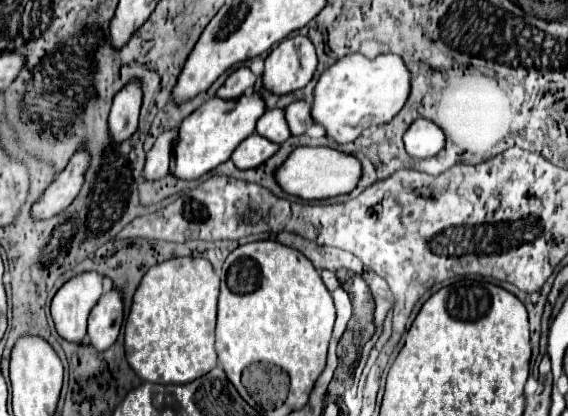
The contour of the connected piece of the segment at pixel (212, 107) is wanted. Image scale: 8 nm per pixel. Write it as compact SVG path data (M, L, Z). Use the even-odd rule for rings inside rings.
M244 94L244 98L224 102L220 98L212 98L204 102L196 112L192 112L180 126L178 136L172 144L172 162L170 174L178 180L198 180L206 172L214 170L222 162L226 162L236 146L252 134L256 120L264 114L264 102L260 94Z

